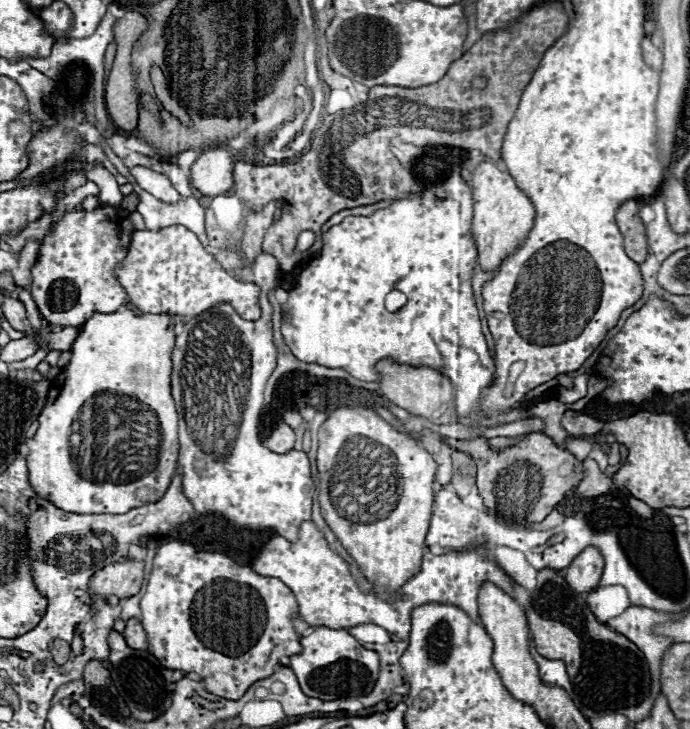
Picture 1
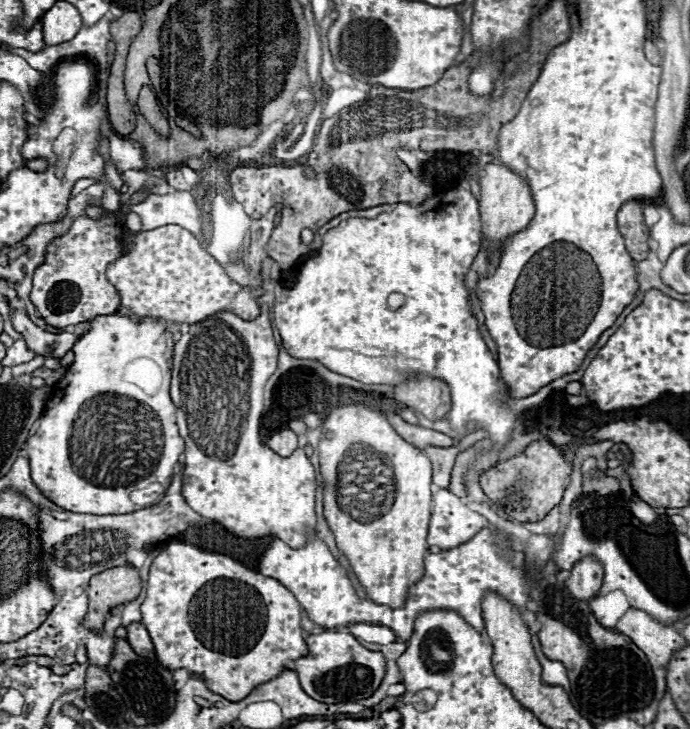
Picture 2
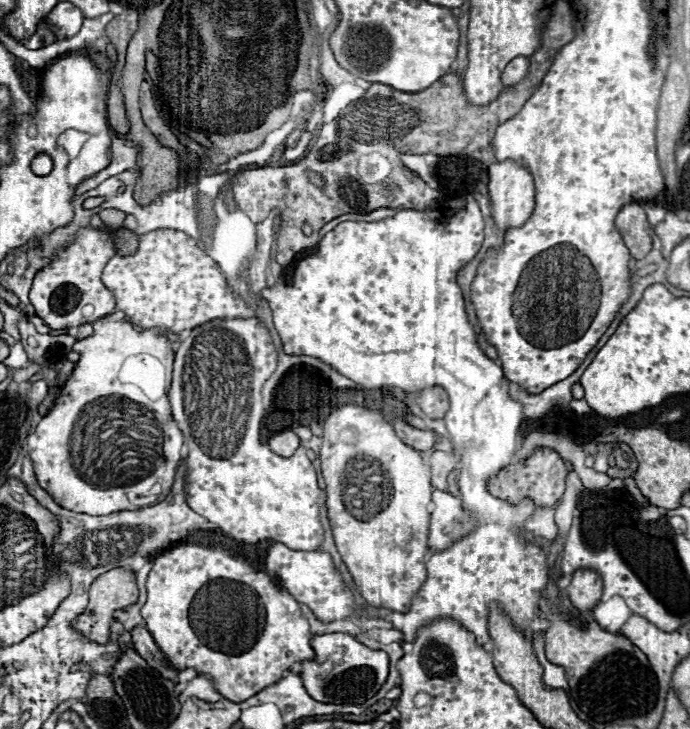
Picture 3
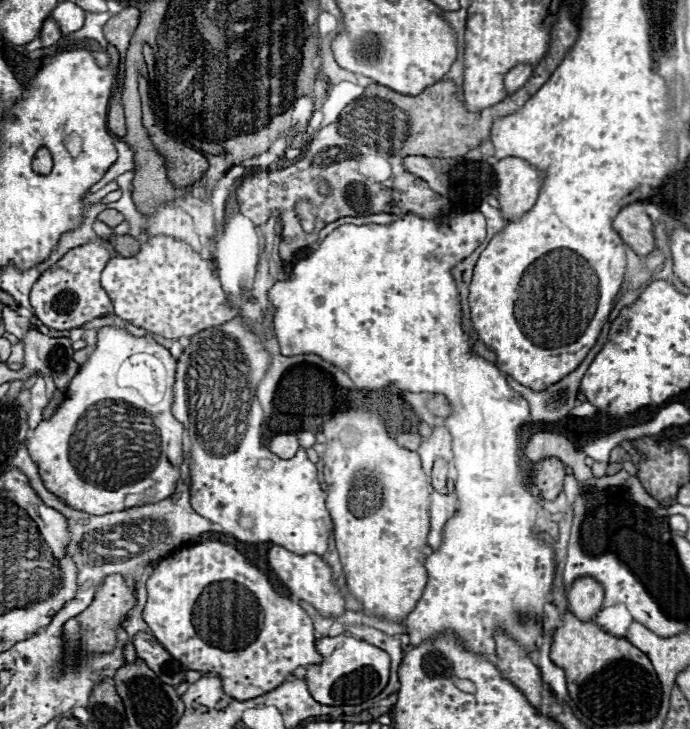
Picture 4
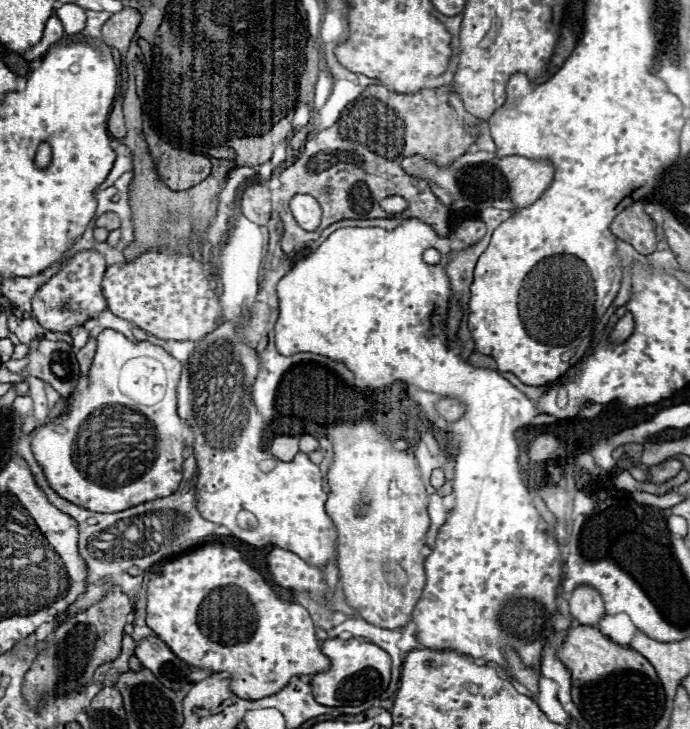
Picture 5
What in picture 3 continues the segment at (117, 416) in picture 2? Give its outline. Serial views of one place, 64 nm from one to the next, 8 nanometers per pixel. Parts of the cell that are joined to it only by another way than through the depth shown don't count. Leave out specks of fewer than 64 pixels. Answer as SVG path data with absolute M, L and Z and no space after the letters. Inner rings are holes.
M100 318L94 322L94 334L78 340L74 344L74 352L80 352L80 360L76 362L72 376L62 386L54 408L28 436L26 450L34 462L34 472L40 486L44 486L44 490L48 490L60 506L96 516L136 510L136 506L128 500L128 492L144 494L154 484L162 484L162 498L166 498L172 490L184 444L168 402L174 364L170 342L166 336L152 330L136 332L130 322L104 322Z

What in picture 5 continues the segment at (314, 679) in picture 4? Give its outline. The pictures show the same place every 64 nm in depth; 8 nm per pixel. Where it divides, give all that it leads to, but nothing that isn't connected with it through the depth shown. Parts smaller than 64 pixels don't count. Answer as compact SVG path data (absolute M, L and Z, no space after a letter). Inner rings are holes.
M324 640L322 652L330 658L332 666L328 672L320 672L312 676L312 692L314 698L324 706L360 706L368 700L374 700L382 692L386 692L390 684L390 656L378 648L376 644L364 640ZM370 678L372 678L372 694L370 694Z

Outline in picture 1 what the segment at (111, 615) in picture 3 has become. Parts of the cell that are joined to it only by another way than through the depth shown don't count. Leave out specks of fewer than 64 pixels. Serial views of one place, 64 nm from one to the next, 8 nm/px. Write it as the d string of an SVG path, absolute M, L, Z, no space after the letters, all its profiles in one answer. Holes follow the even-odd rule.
M124 558L118 564L108 564L102 570L98 570L92 578L90 578L90 594L92 596L100 596L102 600L106 600L108 596L116 596L118 600L122 598L130 598L134 594L140 592L142 586L142 572L144 572L144 562L134 562Z

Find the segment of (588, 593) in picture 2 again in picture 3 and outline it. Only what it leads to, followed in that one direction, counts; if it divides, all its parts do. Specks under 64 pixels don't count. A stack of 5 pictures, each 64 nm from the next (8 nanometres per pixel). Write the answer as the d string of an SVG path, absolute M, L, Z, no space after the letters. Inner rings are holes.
M578 570L572 576L572 582L568 586L568 596L572 604L580 610L592 610L602 596L602 578L594 570Z

